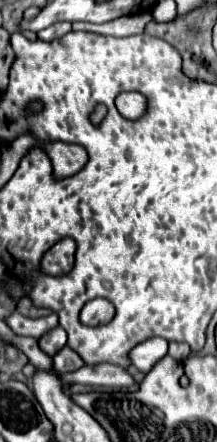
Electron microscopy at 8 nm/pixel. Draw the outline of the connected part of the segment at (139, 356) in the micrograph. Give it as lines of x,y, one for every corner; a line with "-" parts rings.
150,338
144,344
136,346
130,352
130,362
132,366
136,366
138,370
148,372
160,358
164,358
168,352
168,342
162,338

